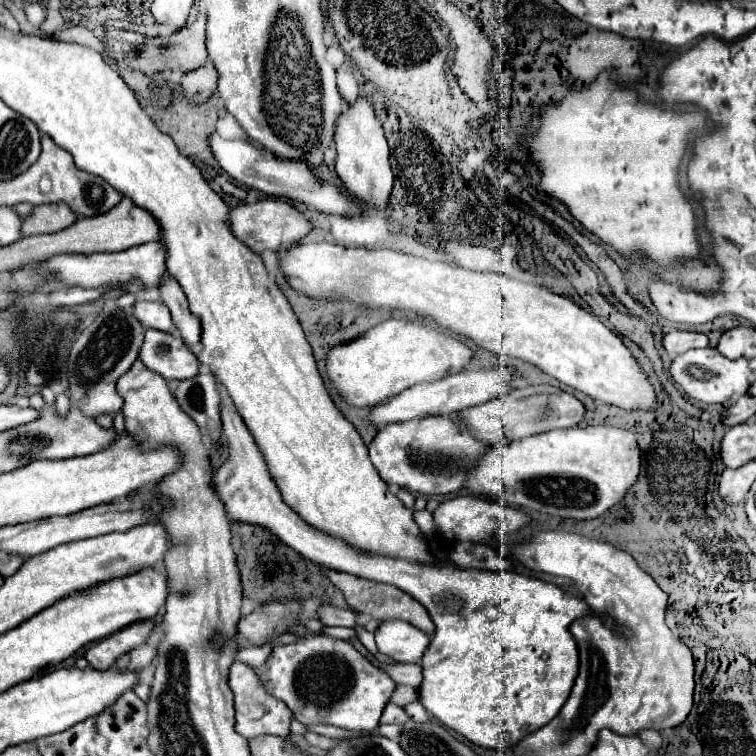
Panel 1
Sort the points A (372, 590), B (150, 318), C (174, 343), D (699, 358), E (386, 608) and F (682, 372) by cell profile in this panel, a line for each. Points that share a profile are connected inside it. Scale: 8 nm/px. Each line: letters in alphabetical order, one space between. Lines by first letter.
A E
B
C
D F

